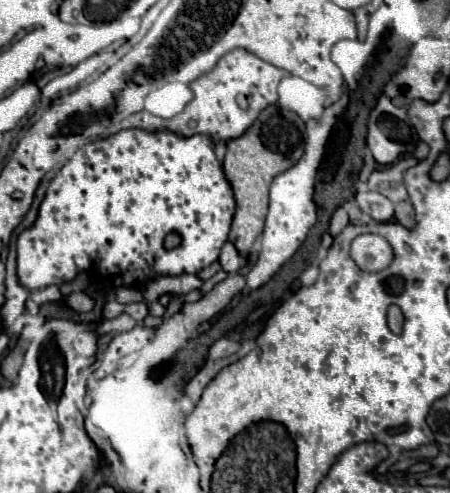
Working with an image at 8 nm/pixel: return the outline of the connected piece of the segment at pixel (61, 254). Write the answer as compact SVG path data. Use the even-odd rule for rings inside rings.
M129 128L129 130L121 130L109 138L103 140L95 140L85 144L81 150L77 150L73 154L71 160L67 160L67 164L57 172L57 176L51 180L47 194L39 206L39 214L33 222L31 228L23 230L21 236L17 238L17 276L19 276L19 284L27 290L37 290L49 284L63 284L63 282L71 282L79 272L83 270L93 270L99 268L99 272L103 276L111 276L111 286L125 286L125 280L153 280L157 276L179 276L179 274L197 274L199 270L207 268L209 264L213 264L219 258L221 246L225 244L229 230L231 230L231 220L235 214L235 196L233 196L233 188L229 184L229 180L225 178L223 166L217 160L215 152L213 152L213 140L205 134L195 134L189 138L181 138L179 134L171 132L171 130L141 130L141 128ZM169 232L177 232L181 236L181 244L173 250L167 250L163 246L163 240Z

